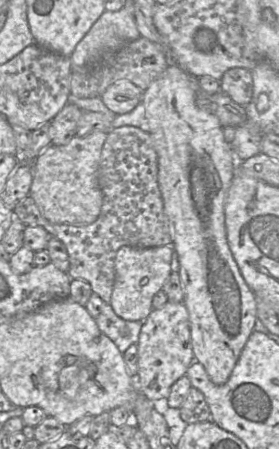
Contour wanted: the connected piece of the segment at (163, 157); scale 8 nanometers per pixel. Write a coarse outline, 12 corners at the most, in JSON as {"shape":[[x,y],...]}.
{"shape":[[170,63],[143,91],[195,361],[229,379],[257,302],[233,150]]}

